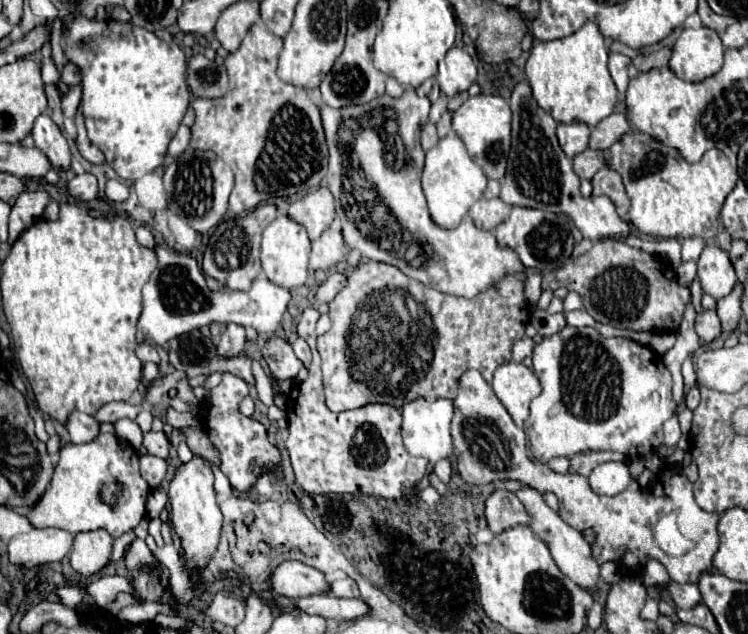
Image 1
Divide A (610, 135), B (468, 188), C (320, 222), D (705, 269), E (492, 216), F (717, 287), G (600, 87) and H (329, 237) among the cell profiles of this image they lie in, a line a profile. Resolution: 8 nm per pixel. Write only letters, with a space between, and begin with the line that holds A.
A
B
C
D F
E
G
H

